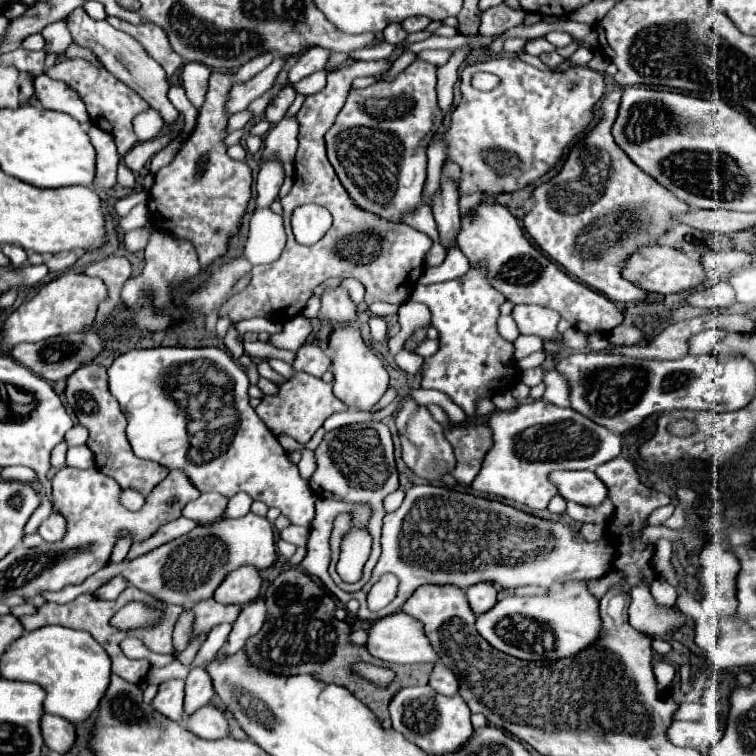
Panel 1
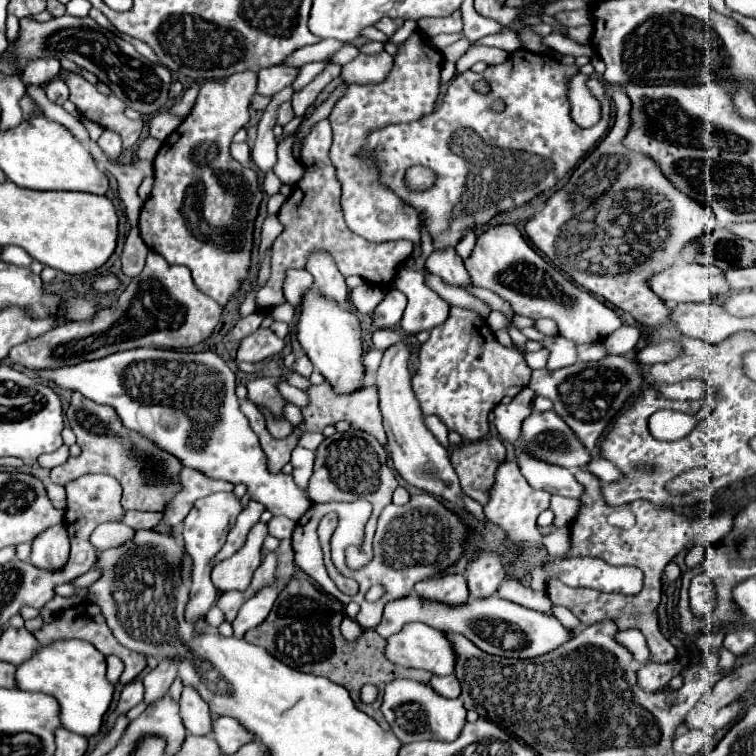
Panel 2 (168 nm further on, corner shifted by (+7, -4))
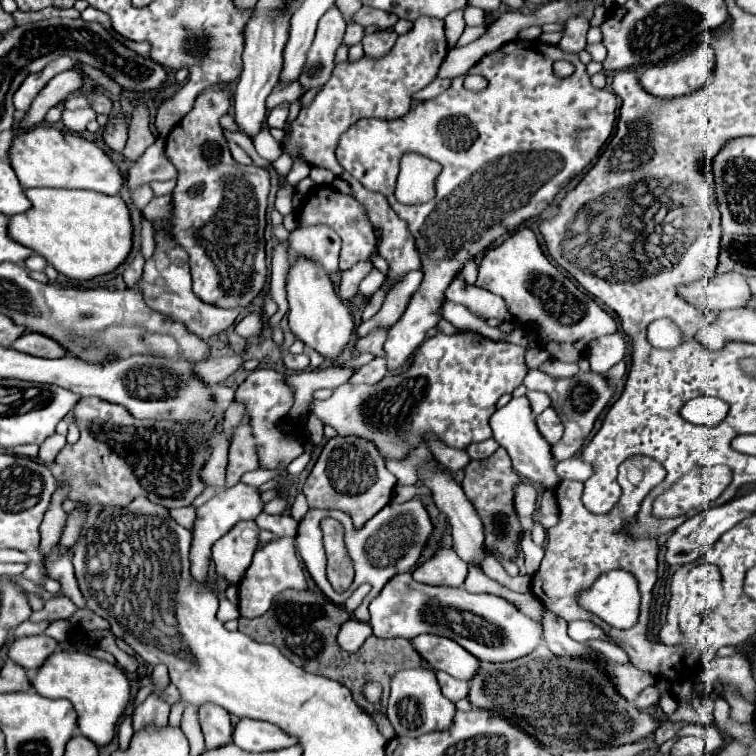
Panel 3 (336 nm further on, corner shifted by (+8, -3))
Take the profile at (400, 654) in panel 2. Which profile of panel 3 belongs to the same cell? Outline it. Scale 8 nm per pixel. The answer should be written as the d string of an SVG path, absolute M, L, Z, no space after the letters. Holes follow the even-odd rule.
M416 636L412 646L432 670L442 670L458 680L470 680L478 670L478 660L444 636Z

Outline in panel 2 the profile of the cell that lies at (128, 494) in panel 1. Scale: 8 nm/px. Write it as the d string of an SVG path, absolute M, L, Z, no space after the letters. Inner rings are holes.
M126 511L122 523L132 529L150 529L161 525L162 512Z

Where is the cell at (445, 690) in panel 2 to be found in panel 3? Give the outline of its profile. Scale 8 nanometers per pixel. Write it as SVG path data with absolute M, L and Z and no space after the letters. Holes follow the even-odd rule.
M436 672L436 678L438 678L438 684L442 688L442 692L452 700L452 702L458 702L462 698L468 696L468 682L462 682L462 680L456 680L452 676L446 676L444 672Z

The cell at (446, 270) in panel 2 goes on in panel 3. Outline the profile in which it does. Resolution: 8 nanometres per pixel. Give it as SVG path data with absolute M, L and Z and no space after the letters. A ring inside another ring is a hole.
M462 274L454 276L454 280L446 288L446 298L452 300L452 302L464 304L470 312L474 312L482 318L500 318L504 322L512 320L512 316L506 308L506 302L500 296L496 296L492 292L486 292L478 286L466 284Z

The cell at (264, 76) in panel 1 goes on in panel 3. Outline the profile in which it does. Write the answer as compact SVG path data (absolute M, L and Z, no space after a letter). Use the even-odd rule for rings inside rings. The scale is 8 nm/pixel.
M350 24L348 28L346 28L346 34L344 34L344 46L354 46L354 44L358 44L360 40L362 40L362 36L364 36L364 28L360 26L360 24Z

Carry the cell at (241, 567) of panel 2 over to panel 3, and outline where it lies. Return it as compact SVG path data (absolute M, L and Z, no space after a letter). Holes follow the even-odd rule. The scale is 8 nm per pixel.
M252 520L236 524L226 536L222 536L212 548L212 560L216 574L228 584L240 584L250 560L258 548L258 526Z

